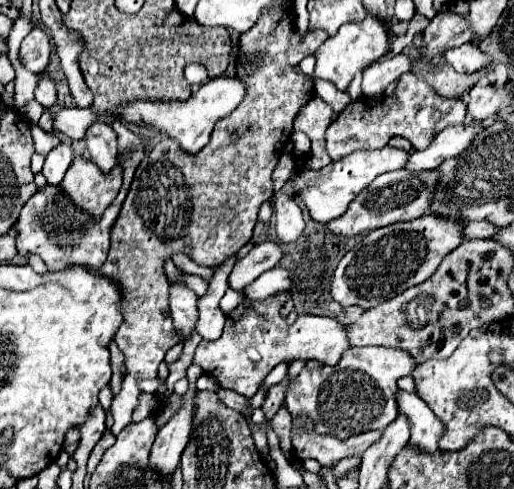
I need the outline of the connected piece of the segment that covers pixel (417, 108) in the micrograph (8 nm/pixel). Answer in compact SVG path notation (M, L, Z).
M411 72L401 75L395 92L392 95L380 93L374 97L360 97L350 103L338 119L326 131L326 149L332 161L346 157L354 151L364 149L380 149L388 143L390 137L402 135L406 137L414 149L426 149L436 133L440 133L446 125L462 123L466 117L466 103L462 99L449 99L436 95L435 91L424 80Z

